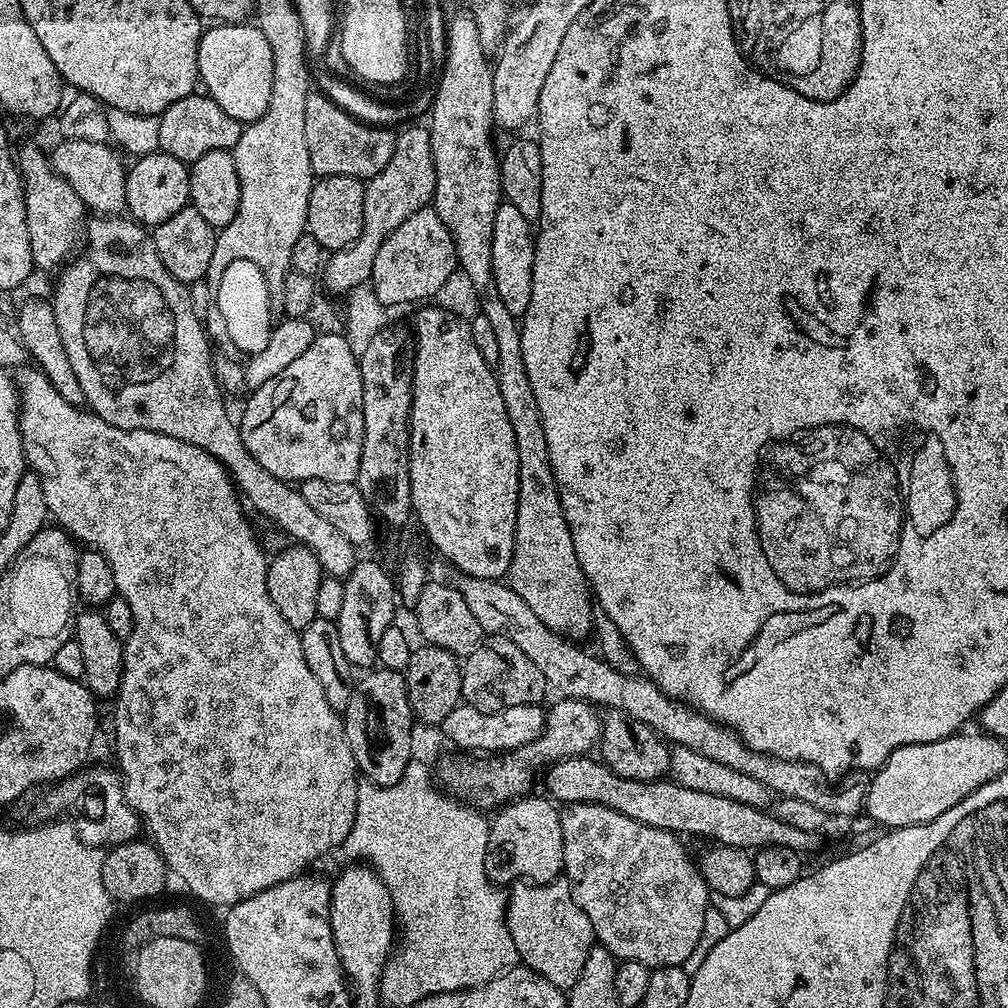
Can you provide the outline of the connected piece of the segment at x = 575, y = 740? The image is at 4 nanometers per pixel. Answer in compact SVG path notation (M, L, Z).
M560 698L557 701L552 709L547 709L544 729L542 734L538 734L538 738L534 738L534 742L518 746L509 752L501 752L496 759L465 758L460 754L448 757L445 755L435 765L435 779L453 797L471 802L480 810L489 810L492 807L495 809L497 806L509 804L511 800L529 795L533 791L532 783L536 780L536 772L543 773L549 765L558 763L559 760L591 753L602 739L602 716L593 705L587 700Z

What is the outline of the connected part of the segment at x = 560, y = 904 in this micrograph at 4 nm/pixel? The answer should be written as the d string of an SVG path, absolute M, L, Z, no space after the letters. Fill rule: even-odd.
M557 878L548 884L516 882L511 885L510 891L506 896L506 919L510 938L514 938L514 946L520 955L520 964L532 969L542 978L546 978L546 982L561 990L572 988L574 982L578 982L578 974L582 974L582 965L586 963L586 954L594 946L596 935L590 926L590 918L582 914L582 906L574 902L572 887L567 879Z

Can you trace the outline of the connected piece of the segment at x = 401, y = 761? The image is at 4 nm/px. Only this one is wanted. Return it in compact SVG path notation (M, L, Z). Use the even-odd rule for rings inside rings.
M377 667L375 670L365 671L361 676L364 677L361 680L359 677L355 681L350 694L350 702L342 709L345 740L349 743L350 754L354 754L354 762L359 775L367 783L377 784L379 788L394 786L402 778L402 774L406 770L409 760L411 760L410 732L414 717L408 697L408 687L404 681L404 673Z

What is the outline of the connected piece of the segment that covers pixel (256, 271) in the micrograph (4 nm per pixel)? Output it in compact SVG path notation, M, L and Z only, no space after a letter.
M220 252L213 253L210 268L220 268L220 272L208 272L207 277L216 280L218 284L217 288L214 288L214 303L221 311L222 318L225 319L230 340L234 342L237 351L243 355L261 353L263 347L269 342L274 327L272 304L264 300L256 285L250 284L250 276L258 276L262 286L268 288L271 287L271 273L262 272L264 264L260 264L256 256L236 256L236 252L232 252L232 260L224 260L224 264L220 264L216 256L220 256Z

